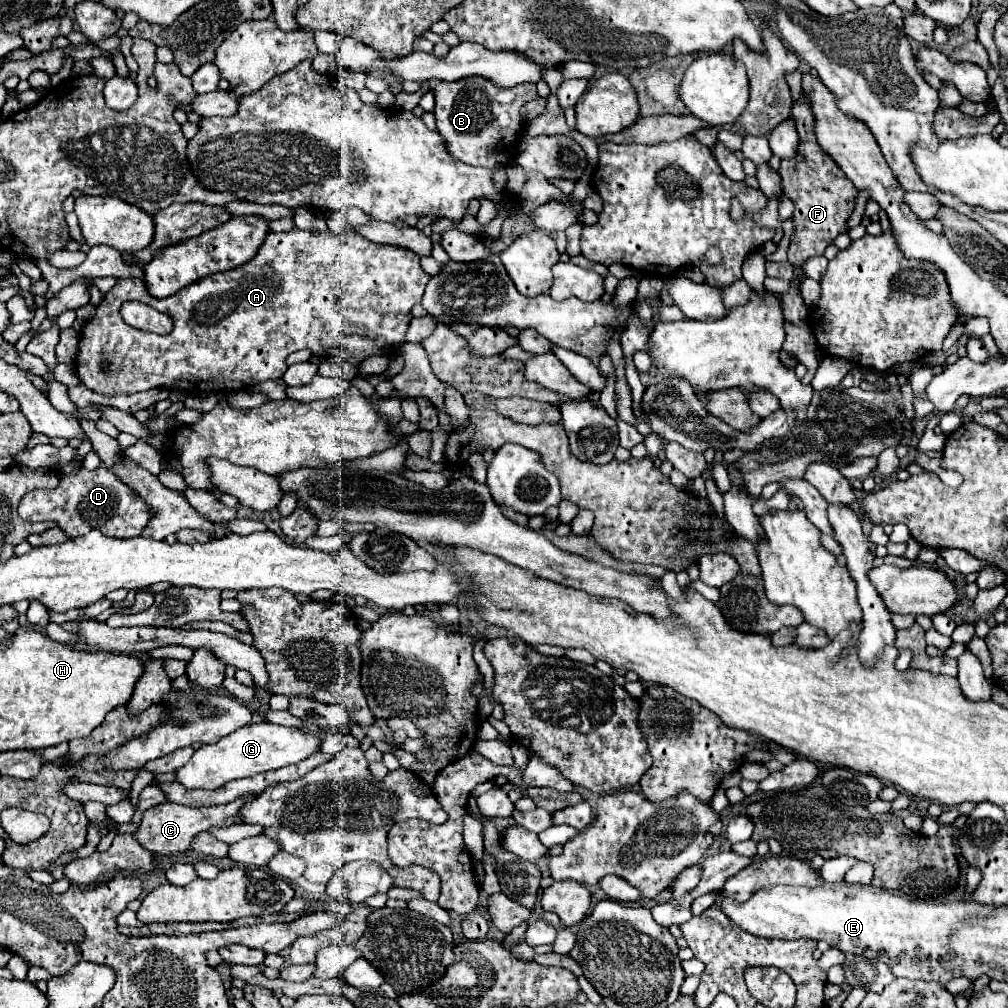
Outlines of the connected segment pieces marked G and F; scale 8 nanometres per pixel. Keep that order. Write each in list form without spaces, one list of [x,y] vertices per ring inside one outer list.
[[[263,721],[257,725],[245,725],[237,729],[235,733],[223,737],[215,745],[199,747],[189,759],[189,763],[181,767],[179,771],[175,771],[175,775],[177,775],[177,781],[185,785],[187,789],[219,789],[221,785],[235,779],[243,779],[263,771],[299,763],[305,757],[311,757],[313,753],[317,753],[321,743],[323,739],[319,735],[305,733],[295,727],[281,727],[281,725]]]
[[[801,97],[801,101],[793,105],[791,117],[799,131],[799,149],[795,157],[781,161],[779,173],[783,179],[785,195],[795,203],[795,213],[793,213],[795,233],[791,237],[787,259],[795,269],[797,287],[799,287],[801,281],[805,279],[803,263],[815,255],[823,255],[823,251],[835,241],[837,235],[847,233],[847,219],[853,213],[857,189],[855,185],[851,185],[847,175],[835,165],[835,161],[831,161],[831,157],[827,157],[819,149],[819,143],[815,141],[815,133],[813,133],[811,107],[807,105],[805,97]]]

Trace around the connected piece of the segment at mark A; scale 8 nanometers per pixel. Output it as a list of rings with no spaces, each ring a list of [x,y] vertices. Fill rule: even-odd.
[[[297,227],[283,233],[267,233],[259,253],[245,265],[203,277],[165,299],[149,297],[143,279],[117,279],[81,333],[75,369],[81,383],[101,395],[131,395],[155,387],[185,393],[245,391],[267,379],[281,379],[287,367],[285,359],[299,349],[309,349],[313,355],[323,357],[337,355],[359,369],[367,357],[387,355],[395,345],[405,343],[405,333],[413,319],[411,307],[421,301],[429,279],[419,265],[419,255],[405,247],[371,243],[353,233],[335,235],[331,231],[301,231]],[[125,301],[141,301],[169,315],[173,319],[171,335],[161,337],[129,327],[115,311]],[[345,321],[369,329],[377,337],[347,337],[341,333],[341,323]],[[101,363],[109,363],[107,373],[101,371]]]

